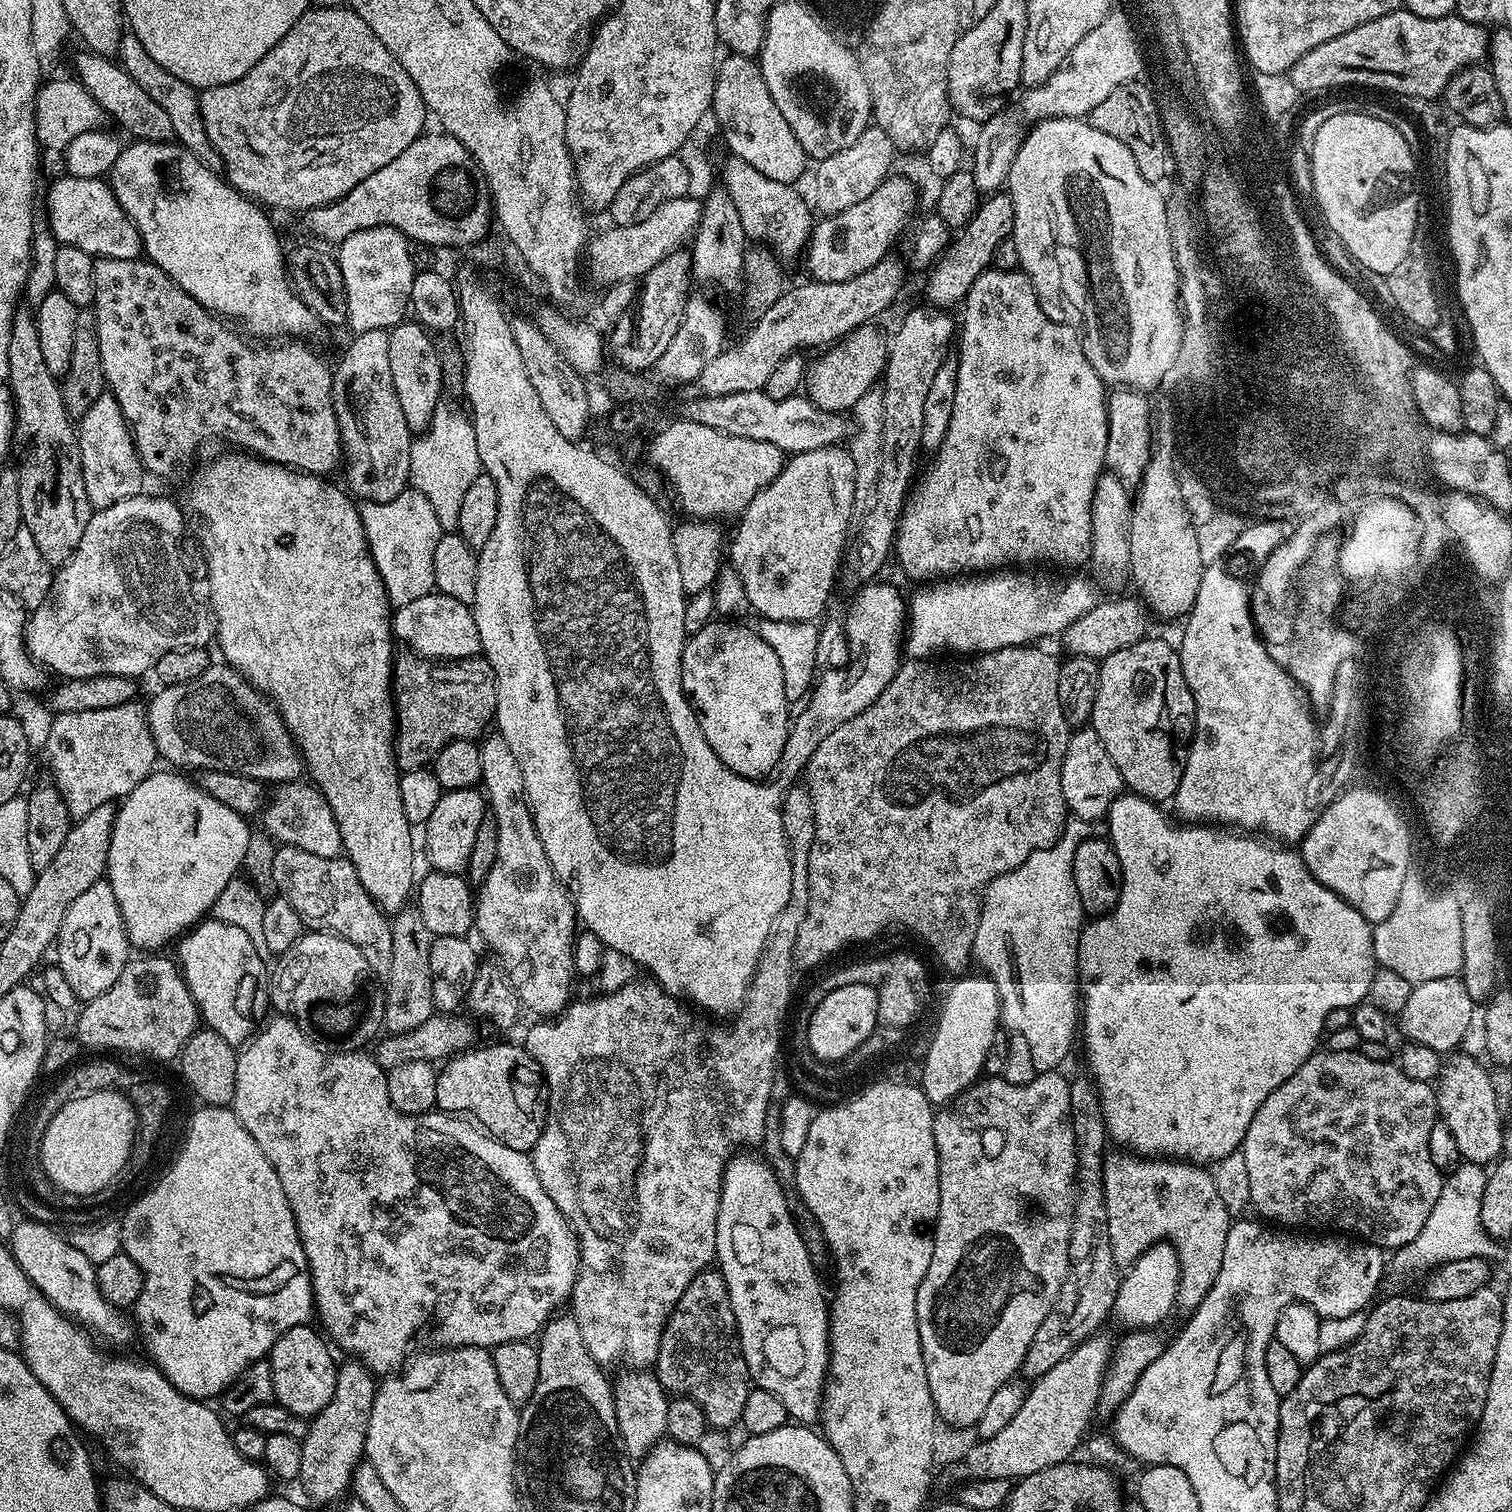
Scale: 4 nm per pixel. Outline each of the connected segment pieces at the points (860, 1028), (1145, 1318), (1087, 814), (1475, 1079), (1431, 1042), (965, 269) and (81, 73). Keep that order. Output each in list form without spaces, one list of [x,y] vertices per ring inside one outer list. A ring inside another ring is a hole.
[[[840,984],[813,1011],[808,1026],[808,1048],[819,1060],[840,1061],[874,1036],[878,1018],[878,994],[871,984]]]
[[[1167,1241],[1152,1244],[1121,1277],[1118,1294],[1115,1296],[1114,1306],[1112,1307],[1113,1319],[1117,1319],[1122,1325],[1126,1326],[1125,1328],[1157,1327],[1162,1320],[1167,1318],[1172,1308],[1175,1309],[1177,1290],[1179,1289],[1180,1259],[1178,1251]]]
[[[1091,726],[1081,727],[1069,735],[1060,777],[1062,798],[1069,813],[1075,819],[1085,822],[1103,821],[1112,809],[1112,803],[1125,791],[1124,779],[1118,774],[1118,766],[1114,766],[1110,754],[1106,754],[1106,746],[1102,746],[1102,738],[1098,738]]]
[[[1456,1054],[1447,1061],[1438,1080],[1438,1112],[1442,1122],[1450,1126],[1461,1157],[1469,1164],[1488,1166],[1505,1151],[1502,1114],[1490,1086],[1489,1069],[1483,1068],[1472,1056]]]
[[[1459,975],[1434,978],[1430,982],[1417,984],[1413,987],[1406,1006],[1402,1006],[1398,1013],[1400,1028],[1405,1036],[1403,1039],[1429,1047],[1441,1054],[1455,1053],[1459,1049],[1456,1047],[1463,1042],[1464,1035],[1472,1024],[1472,1008],[1474,1001]]]
[[[1001,190],[987,198],[981,199],[976,212],[968,219],[967,224],[959,231],[957,238],[944,250],[940,259],[931,265],[928,276],[928,296],[933,305],[944,306],[944,303],[959,305],[968,295],[974,278],[992,267],[994,250],[998,242],[1009,239],[1014,226],[1014,202],[1007,191]]]
[[[89,50],[82,52],[76,60],[75,75],[92,95],[94,102],[98,102],[101,113],[108,115],[109,112],[136,140],[149,140],[159,144],[176,140],[174,125],[166,110],[162,110],[162,106],[158,106],[158,102],[154,102],[154,98],[150,98],[150,94],[146,94],[146,90],[142,90],[142,86],[138,86],[138,82],[134,82],[134,78],[130,78],[130,74],[126,74],[126,70],[115,59],[99,56],[97,52]]]

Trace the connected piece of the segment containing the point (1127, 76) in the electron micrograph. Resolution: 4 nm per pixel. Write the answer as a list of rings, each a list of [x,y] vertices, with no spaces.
[[[1119,10],[1113,11],[1078,46],[1074,46],[1068,59],[1057,72],[1050,74],[1041,84],[1031,85],[1028,93],[1020,100],[1020,112],[1028,122],[1053,120],[1054,118],[1087,117],[1088,113],[1103,102],[1114,90],[1123,84],[1132,84],[1135,76],[1144,68],[1144,56],[1136,41],[1136,28],[1128,16]]]

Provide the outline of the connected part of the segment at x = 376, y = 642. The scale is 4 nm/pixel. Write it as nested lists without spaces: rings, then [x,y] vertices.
[[[244,454],[232,455],[236,456],[228,456],[223,461],[220,460],[216,464],[206,465],[205,468],[193,478],[192,489],[188,492],[188,504],[192,507],[193,514],[200,519],[200,544],[204,547],[204,560],[208,563],[208,592],[212,595],[212,600],[210,599],[210,611],[214,617],[214,636],[218,644],[220,640],[220,652],[224,655],[221,657],[223,657],[227,663],[231,664],[236,671],[242,673],[259,692],[264,693],[264,695],[275,704],[277,710],[280,711],[280,717],[284,719],[286,726],[292,731],[292,737],[296,740],[297,746],[300,747],[300,754],[304,757],[304,762],[310,776],[312,772],[312,777],[310,777],[311,783],[320,789],[321,796],[326,798],[326,802],[330,806],[330,810],[338,822],[338,830],[340,831],[340,837],[344,843],[342,849],[343,855],[346,857],[347,863],[354,866],[354,870],[358,874],[358,878],[362,882],[366,894],[370,894],[370,898],[377,904],[381,912],[385,914],[401,912],[409,903],[410,897],[414,892],[414,880],[412,884],[413,829],[410,827],[406,814],[402,810],[402,794],[398,794],[400,772],[397,769],[396,756],[393,752],[393,741],[396,738],[396,706],[392,695],[392,669],[394,667],[394,651],[392,652],[392,644],[394,645],[392,617],[394,615],[394,609],[388,602],[388,591],[384,589],[384,580],[378,574],[376,564],[373,562],[372,555],[368,549],[368,539],[364,533],[364,527],[362,526],[360,508],[357,507],[357,505],[352,505],[352,503],[354,503],[353,497],[349,495],[343,487],[341,487],[342,489],[335,488],[334,485],[327,484],[329,482],[327,479],[314,477],[307,472],[297,472],[291,468],[284,468],[281,464],[269,464],[259,458],[249,458]]]

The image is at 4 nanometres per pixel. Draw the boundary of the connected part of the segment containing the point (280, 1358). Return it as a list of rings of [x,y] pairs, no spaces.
[[[299,1324],[286,1330],[286,1334],[274,1342],[270,1353],[270,1363],[274,1370],[275,1403],[281,1404],[295,1416],[311,1418],[318,1415],[334,1394],[338,1360],[332,1357],[333,1349],[329,1341],[321,1336],[312,1326]]]

